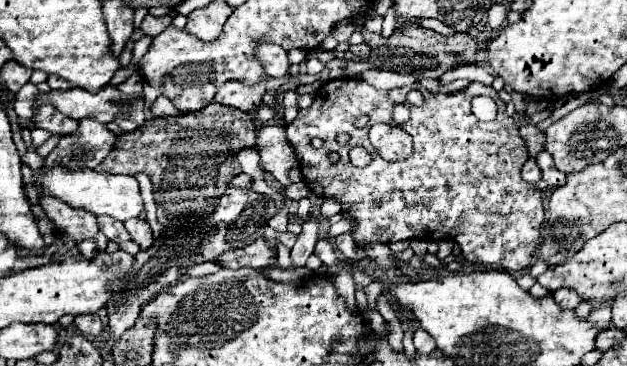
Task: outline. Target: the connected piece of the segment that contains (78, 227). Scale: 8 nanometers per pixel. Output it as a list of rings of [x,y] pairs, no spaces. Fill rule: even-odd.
[[[39,193],[39,205],[43,207],[45,215],[57,225],[59,231],[67,233],[75,243],[91,239],[97,235],[97,217],[83,209],[73,209],[65,201],[51,197],[49,193]]]

